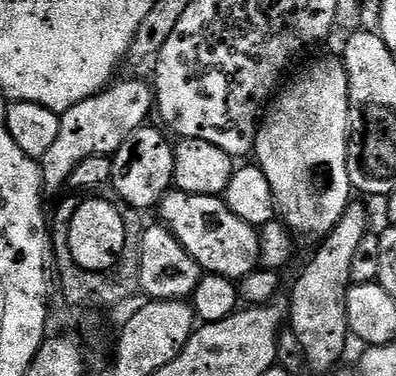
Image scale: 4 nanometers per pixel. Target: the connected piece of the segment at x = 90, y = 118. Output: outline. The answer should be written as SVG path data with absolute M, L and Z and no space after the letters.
M134 78L131 82L118 82L93 94L88 100L68 108L60 116L60 132L52 148L44 152L40 159L42 168L42 185L47 191L58 190L65 187L70 181L76 164L88 160L88 156L112 156L136 132L136 128L147 125L146 118L156 106L156 99L149 81L141 82Z

